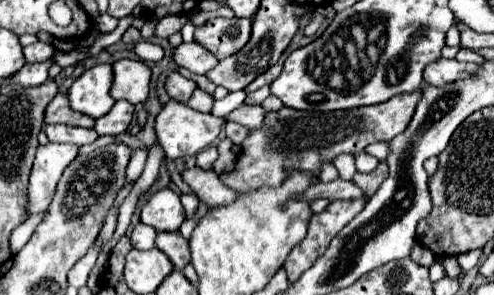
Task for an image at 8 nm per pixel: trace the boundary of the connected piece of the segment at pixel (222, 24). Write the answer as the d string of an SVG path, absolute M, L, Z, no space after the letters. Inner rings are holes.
M212 18L196 28L194 42L212 52L218 60L238 52L250 38L250 18Z

